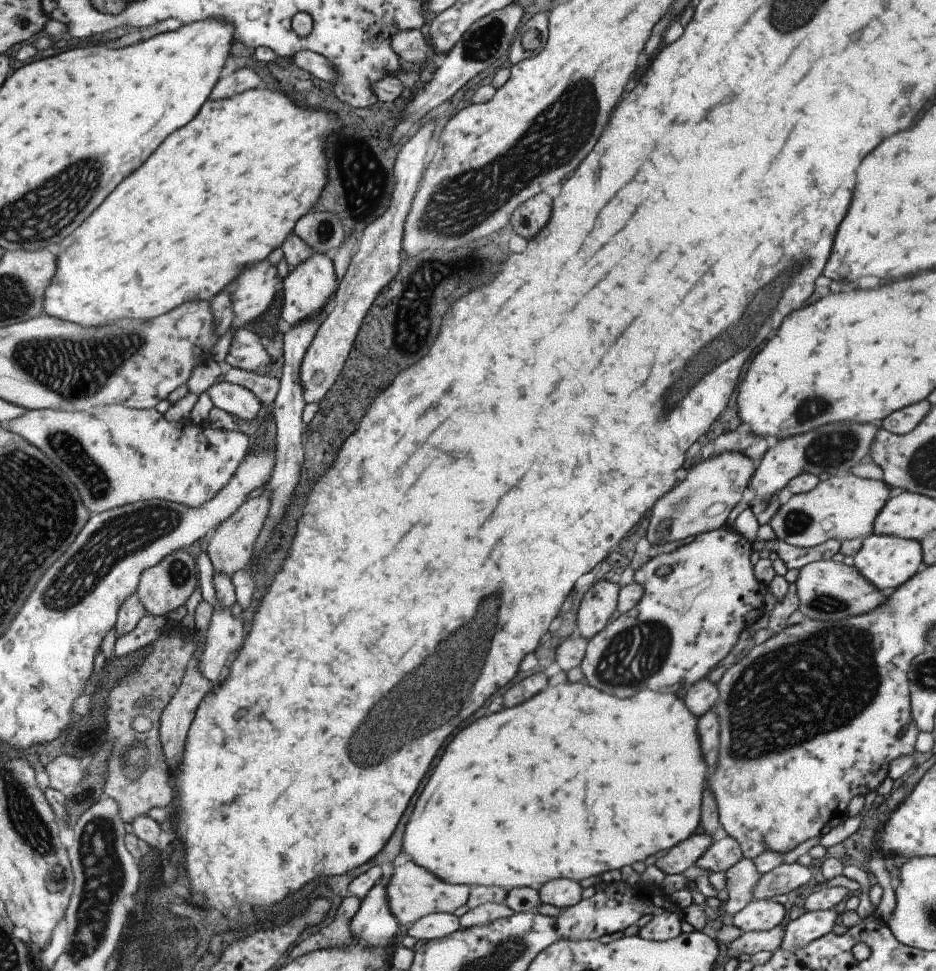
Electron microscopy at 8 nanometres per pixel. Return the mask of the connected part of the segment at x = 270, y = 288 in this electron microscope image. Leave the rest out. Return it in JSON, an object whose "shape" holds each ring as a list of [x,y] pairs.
{"shape":[[[264,259],[243,269],[234,280],[237,282],[236,291],[231,293],[234,326],[251,328],[251,323],[268,310],[282,282],[277,270]]]}

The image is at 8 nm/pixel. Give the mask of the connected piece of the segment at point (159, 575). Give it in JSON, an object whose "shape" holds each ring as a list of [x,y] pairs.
{"shape":[[[186,549],[165,556],[156,566],[142,572],[137,588],[137,597],[146,615],[167,616],[179,606],[184,606],[196,587],[199,586],[197,562]]]}

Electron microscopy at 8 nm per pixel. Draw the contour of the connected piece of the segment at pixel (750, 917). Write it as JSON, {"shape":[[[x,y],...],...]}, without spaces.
{"shape":[[[776,899],[767,901],[750,901],[730,923],[746,931],[769,931],[782,924],[786,916],[786,909]]]}

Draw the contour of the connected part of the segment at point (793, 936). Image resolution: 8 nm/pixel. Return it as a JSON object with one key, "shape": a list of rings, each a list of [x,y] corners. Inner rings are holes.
{"shape":[[[835,908],[807,911],[799,918],[791,920],[784,929],[785,935],[780,949],[785,951],[798,950],[813,940],[832,933],[834,922],[841,912],[842,909]]]}

